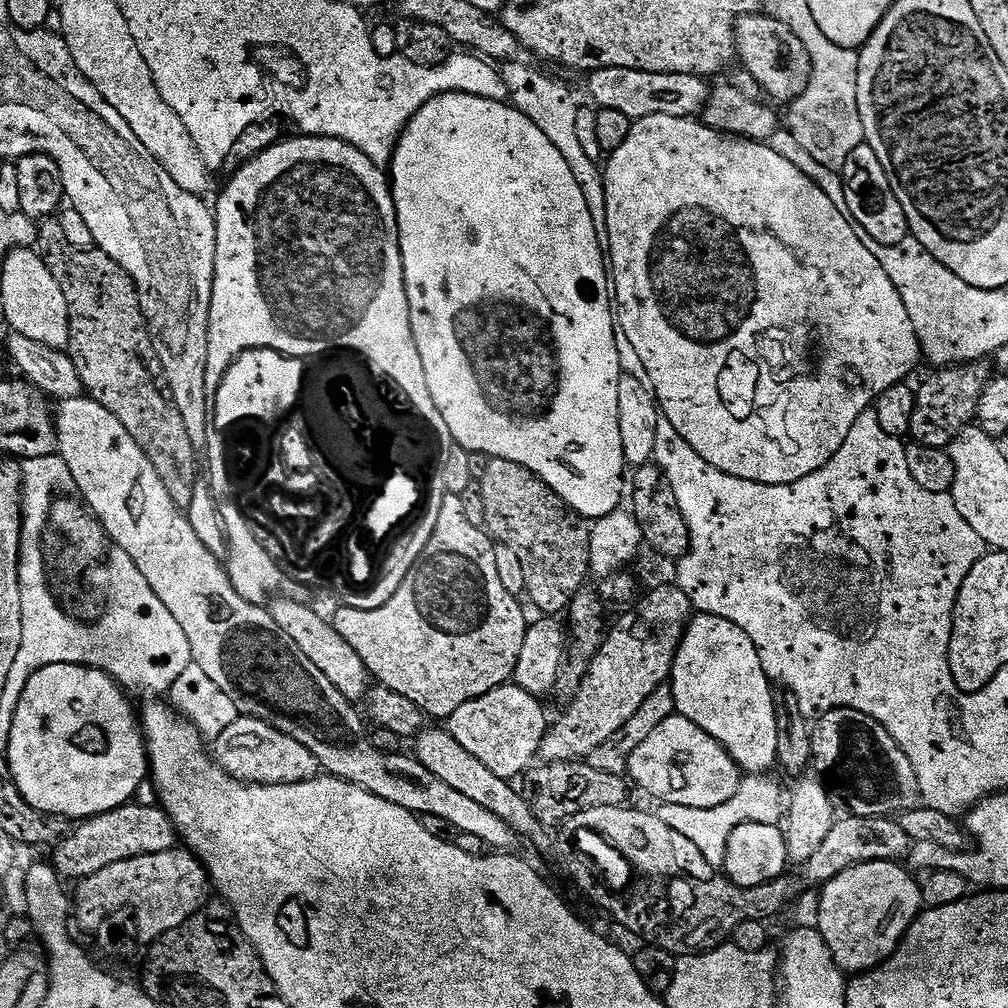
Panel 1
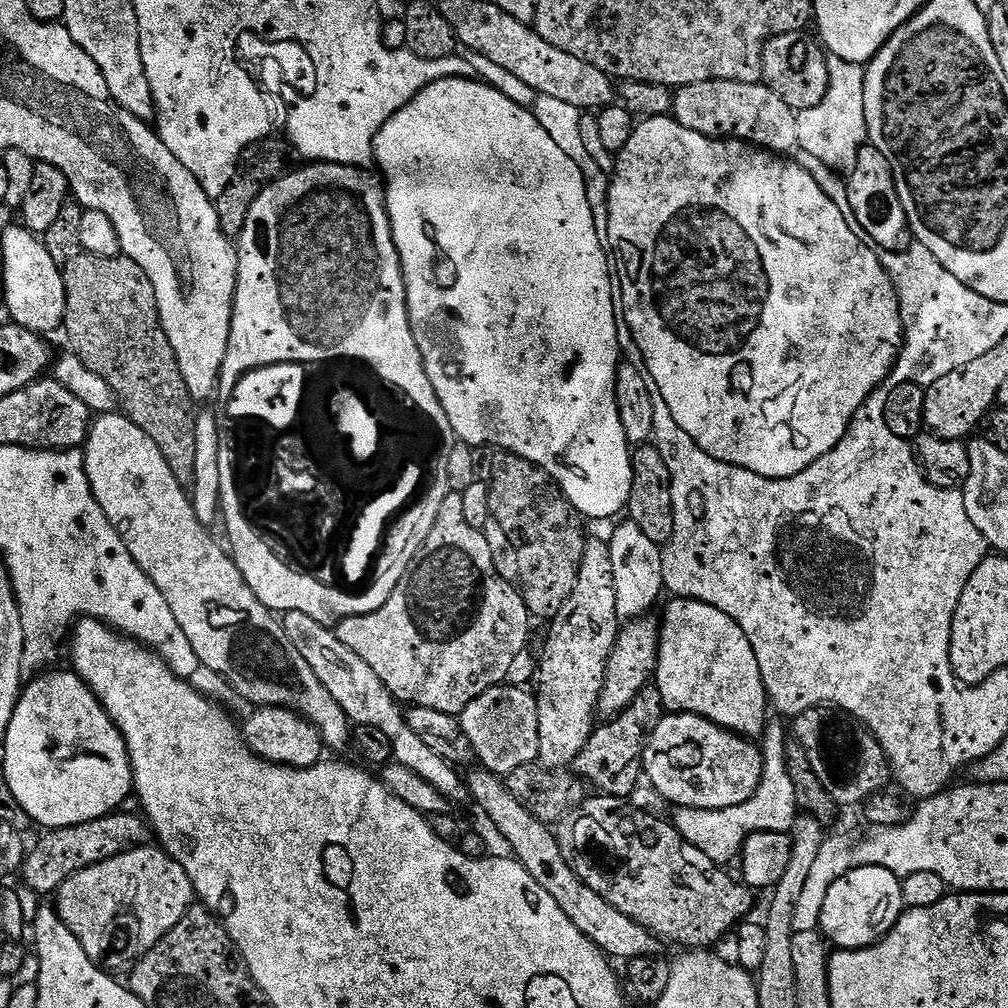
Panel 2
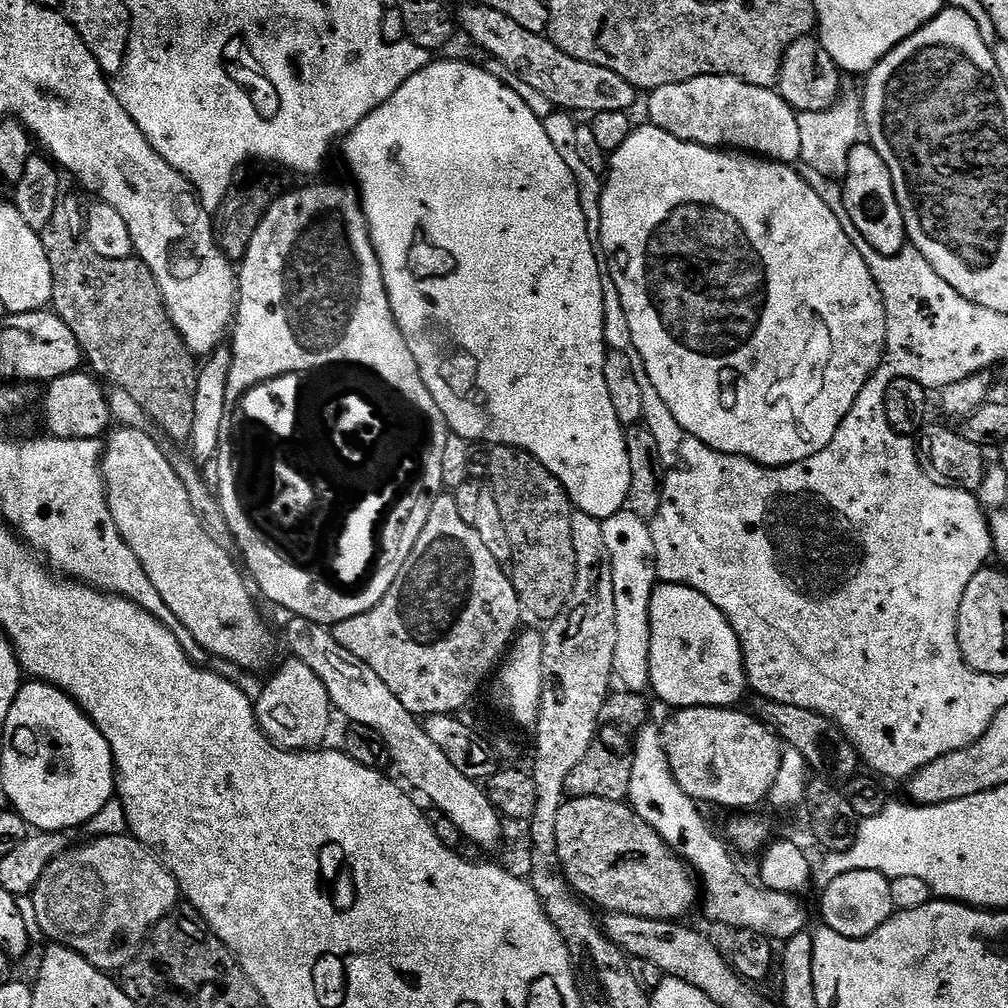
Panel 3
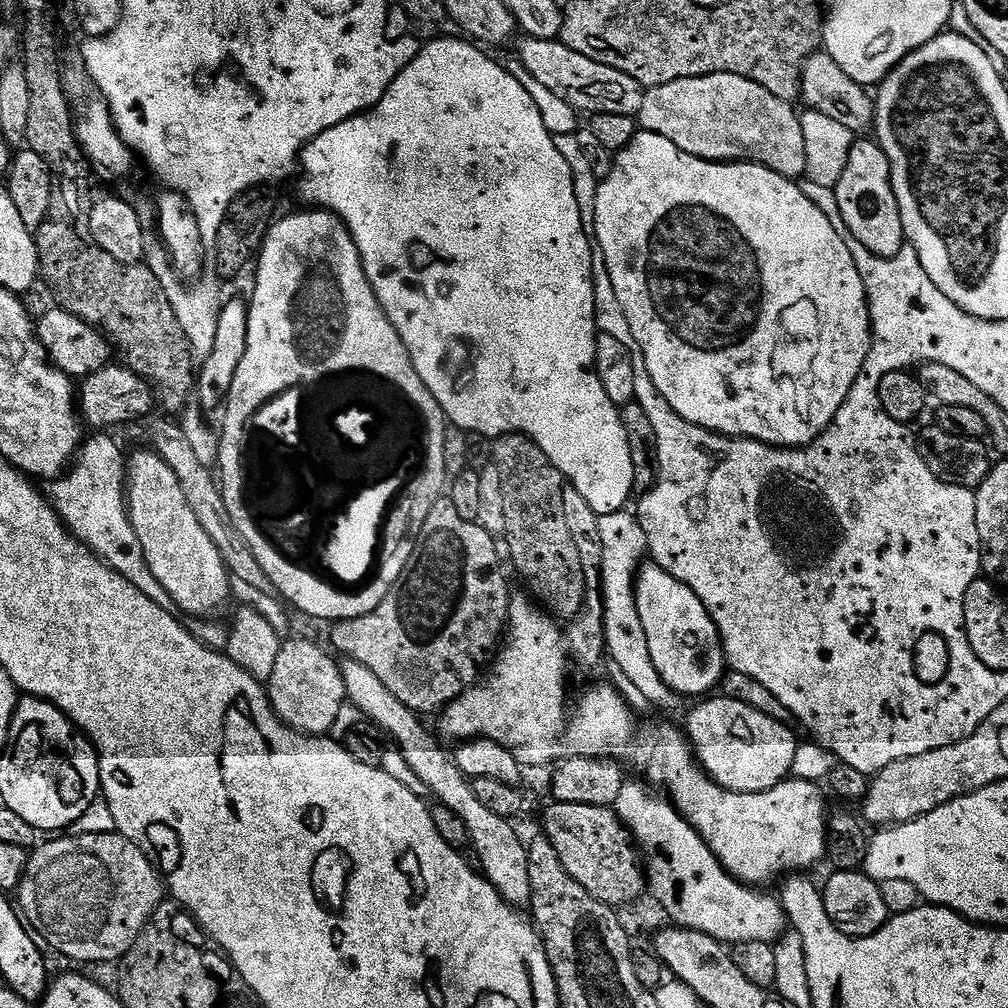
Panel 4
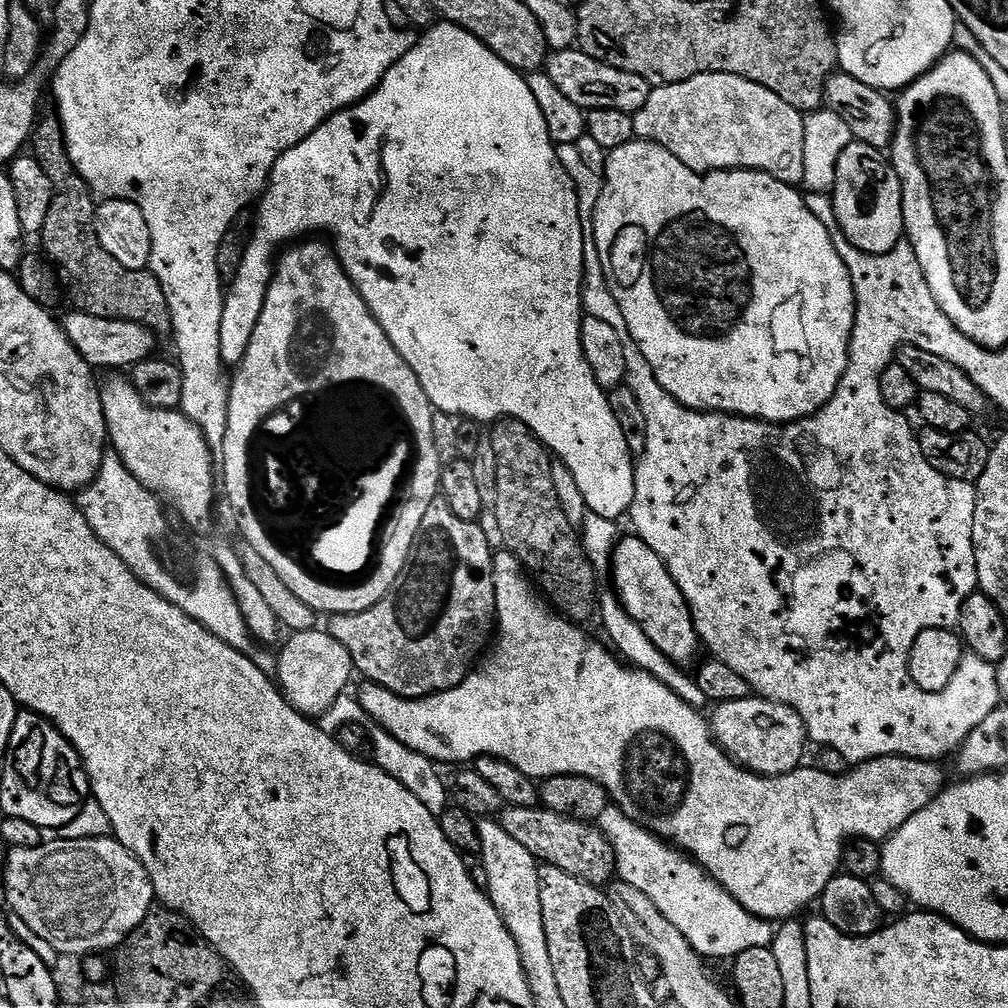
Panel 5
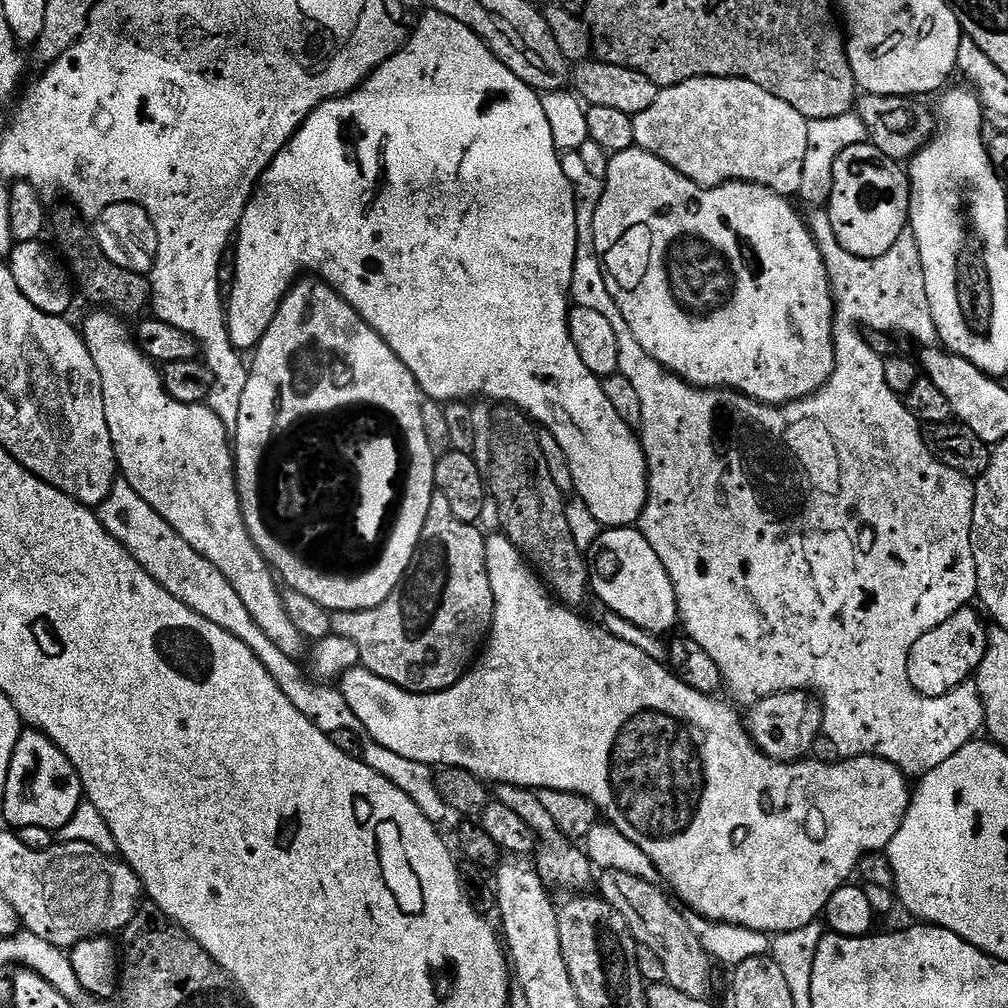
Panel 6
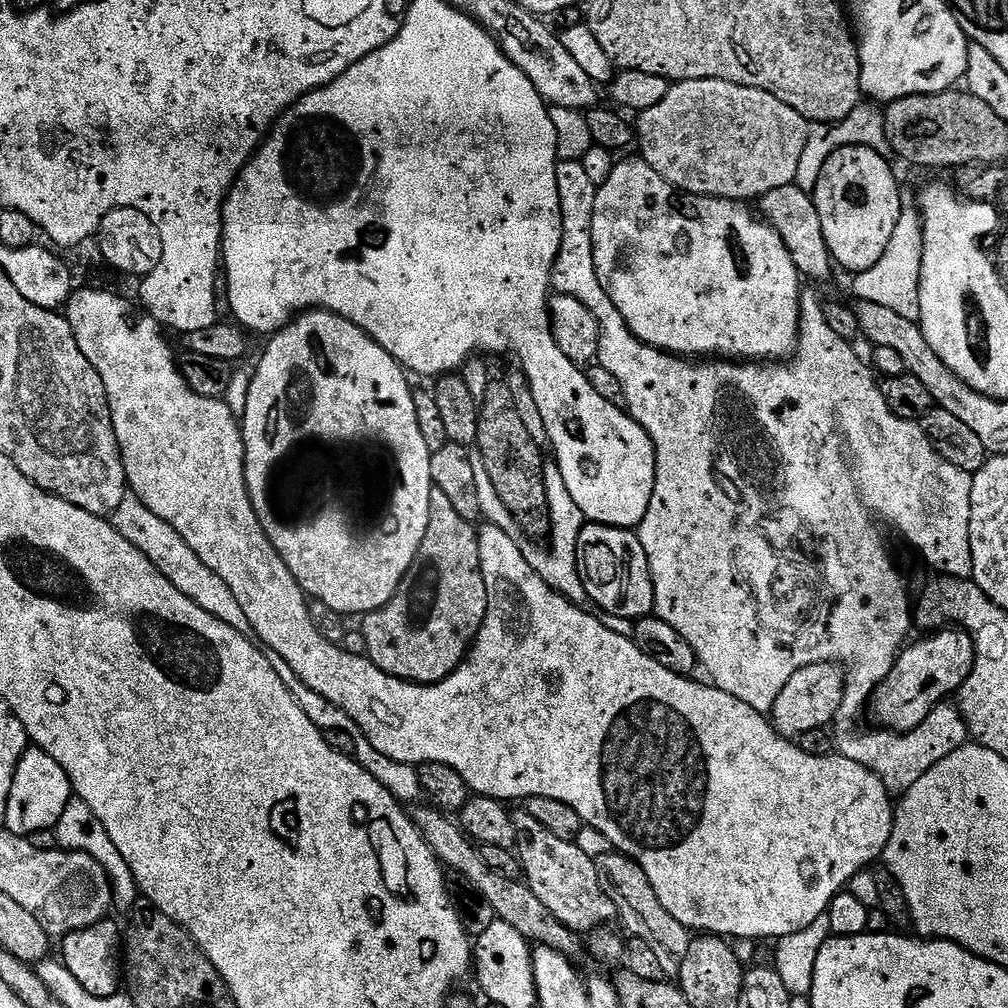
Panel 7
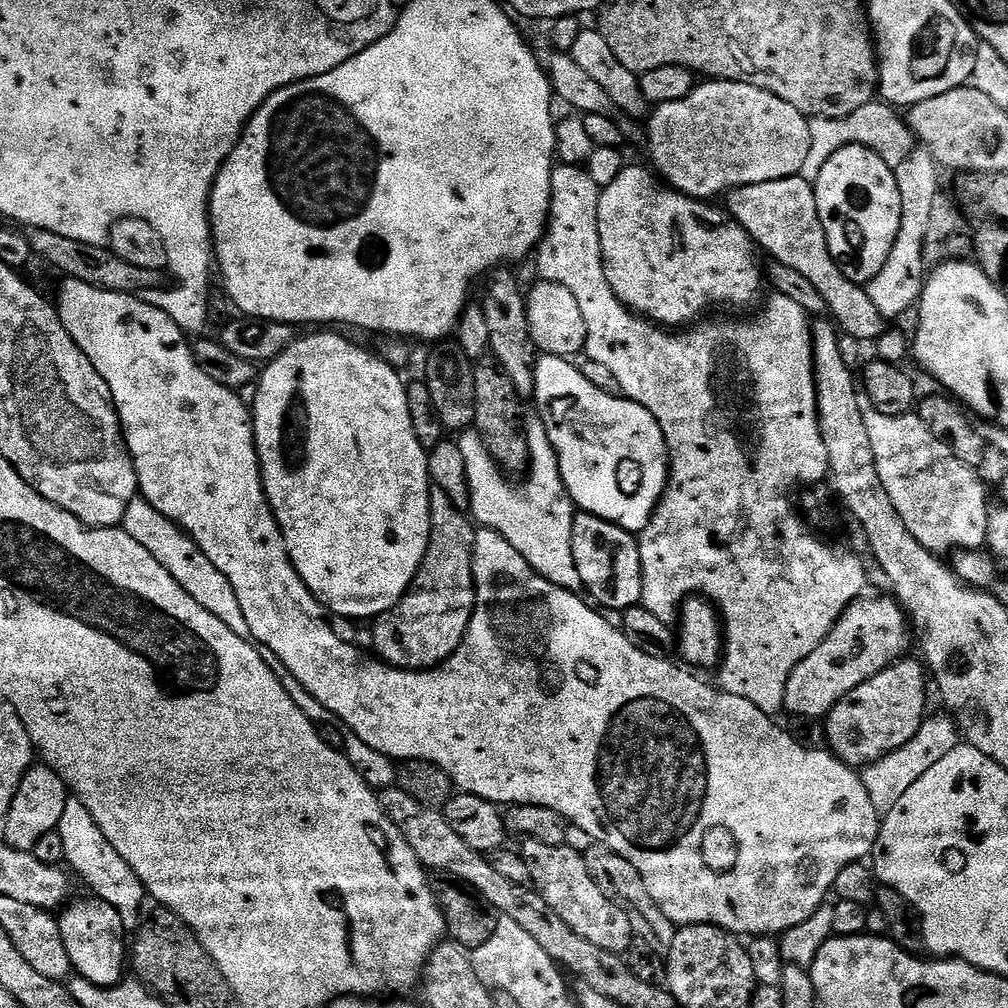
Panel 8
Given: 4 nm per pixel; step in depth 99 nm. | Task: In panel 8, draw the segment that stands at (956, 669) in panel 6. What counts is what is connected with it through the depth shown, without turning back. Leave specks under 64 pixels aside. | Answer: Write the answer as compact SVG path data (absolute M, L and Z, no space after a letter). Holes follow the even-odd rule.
M908 659L897 660L886 670L874 674L874 678L862 682L862 686L850 690L850 694L841 698L830 709L828 715L823 717L822 725L827 747L832 755L843 764L849 764L852 768L862 770L866 765L881 760L886 754L906 746L914 738L914 734L918 734L918 730L926 719L924 707L928 704L929 677L926 675L925 665L919 659L916 659L917 661Z

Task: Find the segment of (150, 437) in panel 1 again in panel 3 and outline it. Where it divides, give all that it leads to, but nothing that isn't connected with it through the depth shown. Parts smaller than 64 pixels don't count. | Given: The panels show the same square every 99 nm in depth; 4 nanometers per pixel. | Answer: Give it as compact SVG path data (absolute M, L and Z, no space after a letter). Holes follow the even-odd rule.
M61 206L54 210L54 218L50 218L50 222L42 233L46 258L50 262L50 274L52 275L51 311L60 316L62 322L66 322L66 326L70 326L70 330L74 330L74 338L78 338L80 348L84 351L85 361L89 365L92 363L93 369L91 368L91 371L101 381L109 380L107 382L109 385L126 390L126 394L131 394L138 402L138 406L142 406L142 410L148 415L149 421L153 425L157 424L170 439L184 440L184 442L191 441L192 431L194 430L194 394L196 393L196 374L198 371L197 357L193 356L192 351L184 345L184 339L178 334L178 330L172 327L172 320L168 317L168 311L164 305L164 299L154 274L138 258L122 261L102 258L102 254L98 254L98 250L94 250L94 246L90 246L88 235L84 232L85 219L86 212L83 207L80 209Z

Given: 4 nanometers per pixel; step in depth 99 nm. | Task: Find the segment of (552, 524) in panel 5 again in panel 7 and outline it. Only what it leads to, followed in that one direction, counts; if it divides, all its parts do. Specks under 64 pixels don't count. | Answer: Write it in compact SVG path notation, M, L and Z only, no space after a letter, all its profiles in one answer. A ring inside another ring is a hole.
M494 382L486 390L486 398L479 405L477 440L474 448L480 452L486 471L502 498L502 506L532 538L549 531L548 499L546 498L546 478L544 477L545 453L534 444L529 431L525 429L521 416L514 406L513 395L504 382Z

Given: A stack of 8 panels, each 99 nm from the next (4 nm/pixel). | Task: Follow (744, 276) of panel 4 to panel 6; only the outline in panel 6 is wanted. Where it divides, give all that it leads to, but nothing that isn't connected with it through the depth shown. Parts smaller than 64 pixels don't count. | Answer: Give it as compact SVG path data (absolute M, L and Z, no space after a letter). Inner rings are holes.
M632 147L630 150L622 150L615 153L609 162L609 172L602 181L604 192L600 195L599 200L594 205L594 226L592 233L594 234L594 246L596 251L600 253L600 269L606 278L606 290L610 294L610 298L614 302L614 306L618 306L618 310L622 314L624 324L630 326L630 334L634 334L634 338L638 338L638 342L642 346L642 350L646 350L646 354L650 354L650 358L657 360L660 365L669 372L679 376L681 380L685 380L688 384L693 384L695 388L705 390L731 390L733 392L741 392L742 395L757 400L763 404L789 404L791 400L801 400L808 396L811 392L824 384L829 374L832 373L832 366L836 360L834 354L834 342L832 341L832 321L834 319L834 293L832 291L832 281L828 279L826 266L823 264L823 256L819 253L819 248L815 244L811 230L805 224L805 217L799 212L796 213L792 209L793 201L771 192L768 188L763 188L757 184L744 184L740 180L734 180L731 184L719 184L717 188L703 188L694 182L690 182L690 178L686 178L682 174L678 174L678 170L674 170L674 166L670 166L666 162L662 162L662 158L658 158L654 154L650 154L641 148Z

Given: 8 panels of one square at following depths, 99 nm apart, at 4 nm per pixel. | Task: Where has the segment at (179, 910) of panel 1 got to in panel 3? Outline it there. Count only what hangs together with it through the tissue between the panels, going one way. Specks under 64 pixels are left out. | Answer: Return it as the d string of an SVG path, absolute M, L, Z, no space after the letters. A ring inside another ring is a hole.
M131 835L102 836L88 843L92 844L73 847L50 862L31 894L31 915L35 927L37 924L52 939L53 945L74 950L101 972L116 974L144 947L157 922L177 907L176 900L181 899L180 886L159 859Z

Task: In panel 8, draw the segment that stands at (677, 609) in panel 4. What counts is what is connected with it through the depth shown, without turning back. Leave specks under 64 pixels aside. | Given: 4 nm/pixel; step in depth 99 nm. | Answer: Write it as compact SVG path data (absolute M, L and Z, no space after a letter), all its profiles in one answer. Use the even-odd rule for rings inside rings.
M577 511L572 517L572 553L578 578L584 583L583 591L601 609L613 608L613 613L619 614L640 604L640 546L633 533L589 512Z

